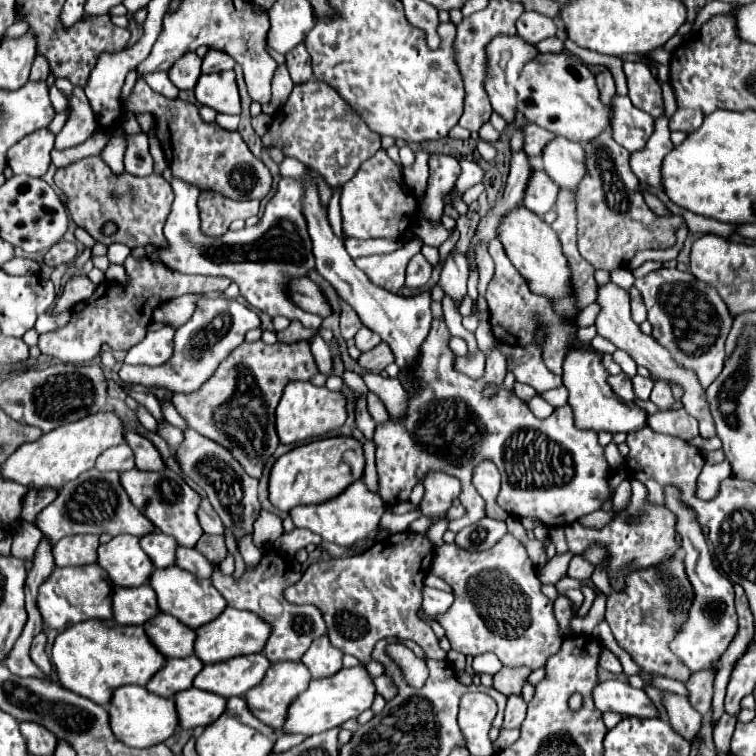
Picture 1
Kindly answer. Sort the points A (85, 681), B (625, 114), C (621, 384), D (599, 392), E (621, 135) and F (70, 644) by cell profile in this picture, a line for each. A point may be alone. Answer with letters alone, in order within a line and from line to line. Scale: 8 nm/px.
A F
B E
C
D

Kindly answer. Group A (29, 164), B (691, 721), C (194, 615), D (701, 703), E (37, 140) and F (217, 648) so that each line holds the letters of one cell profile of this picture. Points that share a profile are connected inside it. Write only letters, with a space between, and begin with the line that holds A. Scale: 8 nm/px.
A E
B
C
D
F

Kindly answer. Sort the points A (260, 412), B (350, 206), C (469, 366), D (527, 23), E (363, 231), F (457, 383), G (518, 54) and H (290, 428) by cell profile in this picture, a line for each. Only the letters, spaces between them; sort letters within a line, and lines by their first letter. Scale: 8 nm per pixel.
A
B E
C
D
F
G
H

